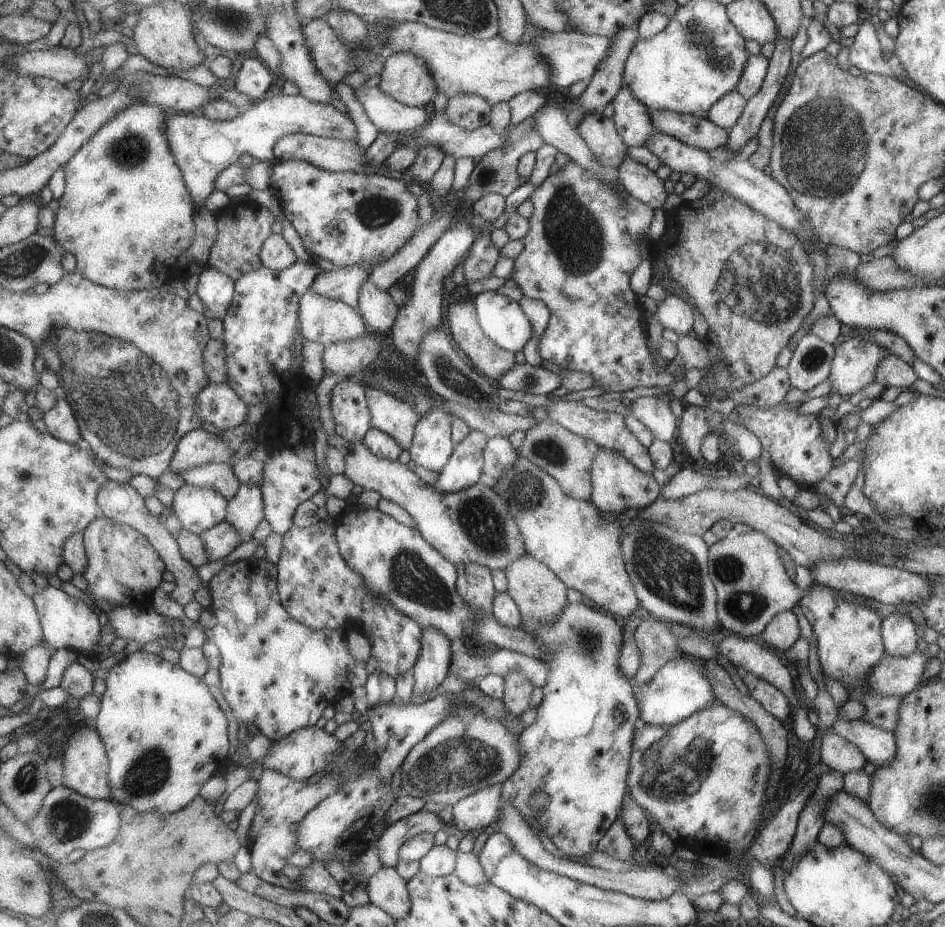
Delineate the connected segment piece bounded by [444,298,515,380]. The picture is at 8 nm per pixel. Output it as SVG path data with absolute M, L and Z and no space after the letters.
M472 299L465 300L465 302L456 302L450 300L445 308L448 312L447 321L451 337L454 339L457 346L465 353L465 356L471 360L476 370L479 370L486 378L499 380L505 372L509 372L515 365L514 353L504 350L494 344L478 326L475 306L473 306Z

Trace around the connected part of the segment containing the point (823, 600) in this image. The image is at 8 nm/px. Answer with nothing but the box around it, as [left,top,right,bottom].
[796,584,901,732]

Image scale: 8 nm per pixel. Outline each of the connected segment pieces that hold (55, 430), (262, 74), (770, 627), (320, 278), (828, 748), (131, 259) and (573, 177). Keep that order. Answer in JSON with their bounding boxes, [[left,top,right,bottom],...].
[[43,394,84,445],[236,54,273,101],[761,612,799,651],[310,262,372,309],[820,729,866,775],[51,103,197,291],[512,162,673,393]]

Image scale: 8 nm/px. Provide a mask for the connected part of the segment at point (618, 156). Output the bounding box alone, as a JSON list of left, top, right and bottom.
[575,112,626,171]

